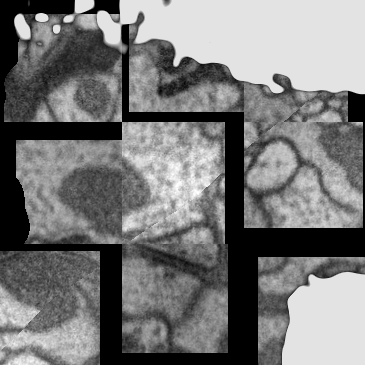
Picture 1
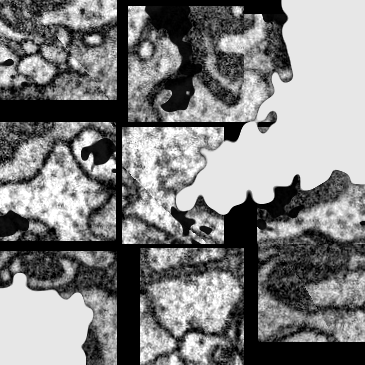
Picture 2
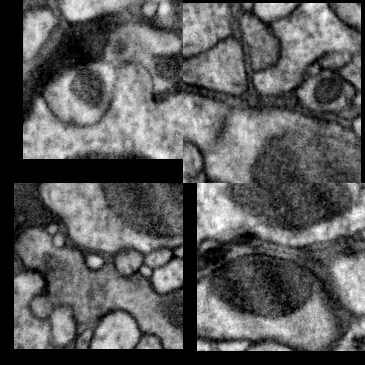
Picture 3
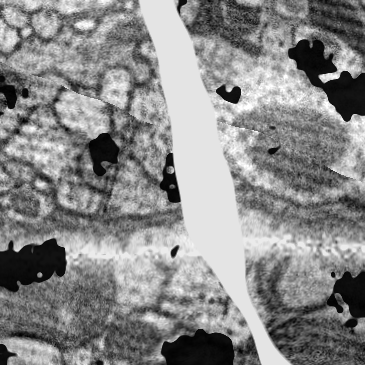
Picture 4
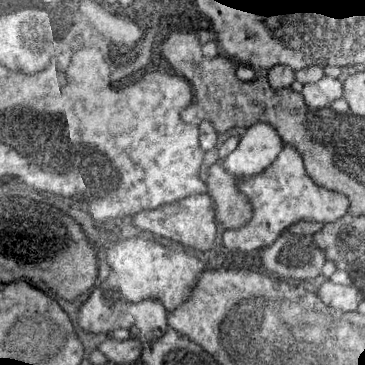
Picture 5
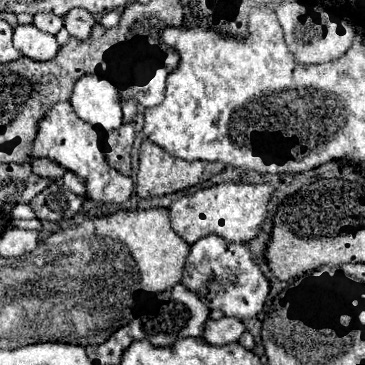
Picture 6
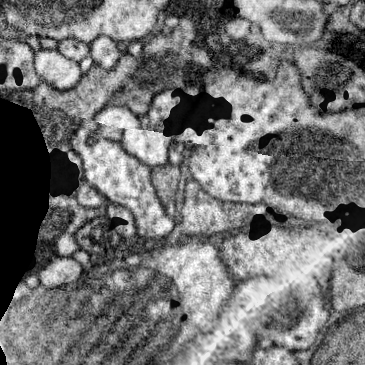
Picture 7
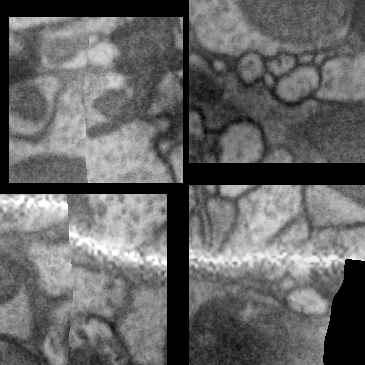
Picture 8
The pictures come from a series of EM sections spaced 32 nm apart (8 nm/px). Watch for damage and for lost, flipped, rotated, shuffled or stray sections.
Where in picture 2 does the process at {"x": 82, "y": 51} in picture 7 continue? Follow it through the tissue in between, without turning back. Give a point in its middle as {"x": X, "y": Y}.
{"x": 51, "y": 52}

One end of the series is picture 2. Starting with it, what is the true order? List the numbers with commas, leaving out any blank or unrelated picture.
2, 5, 1, 3, 4, 6, 8, 7

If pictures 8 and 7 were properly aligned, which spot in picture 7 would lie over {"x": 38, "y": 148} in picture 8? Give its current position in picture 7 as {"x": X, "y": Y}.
{"x": 320, "y": 121}

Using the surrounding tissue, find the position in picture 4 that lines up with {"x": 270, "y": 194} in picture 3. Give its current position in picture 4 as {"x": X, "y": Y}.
{"x": 307, "y": 143}

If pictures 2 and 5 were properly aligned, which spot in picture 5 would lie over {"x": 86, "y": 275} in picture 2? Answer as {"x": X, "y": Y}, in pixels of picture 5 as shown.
{"x": 248, "y": 259}

